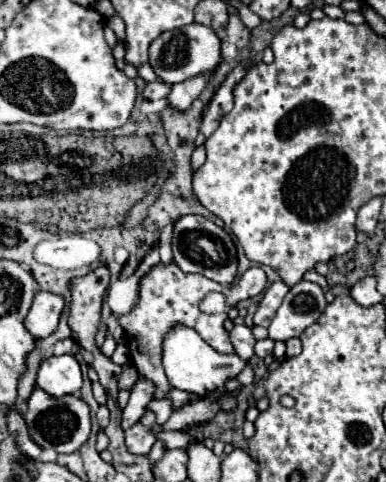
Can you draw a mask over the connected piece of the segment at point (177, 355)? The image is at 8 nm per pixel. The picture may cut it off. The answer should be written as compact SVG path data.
M175 326L163 342L163 368L169 384L175 390L191 392L205 398L219 398L225 390L227 380L235 378L245 366L237 354L219 354L213 350L195 330L187 326Z

